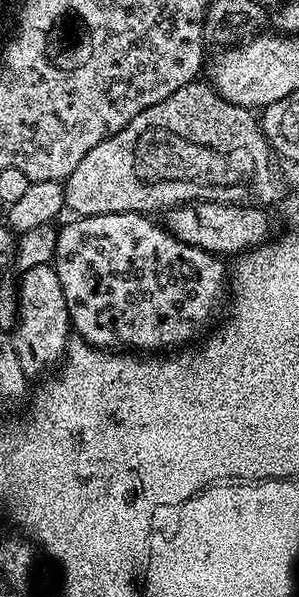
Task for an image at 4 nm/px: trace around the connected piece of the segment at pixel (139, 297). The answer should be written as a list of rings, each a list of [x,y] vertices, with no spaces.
[[[111,213],[110,215],[76,217],[68,220],[72,221],[66,222],[64,226],[61,224],[56,234],[54,268],[58,275],[58,283],[62,283],[62,295],[66,295],[66,307],[71,328],[79,340],[94,346],[95,349],[105,351],[172,351],[177,347],[184,347],[195,342],[213,324],[212,316],[219,311],[220,304],[222,304],[221,309],[225,304],[226,290],[230,285],[229,270],[226,265],[224,269],[223,263],[220,262],[223,260],[217,254],[207,253],[205,249],[199,249],[190,243],[182,243],[177,237],[170,235],[170,231],[165,229],[159,220],[142,213]]]

